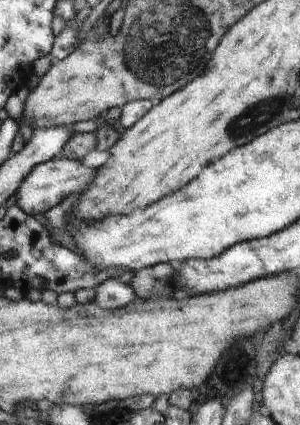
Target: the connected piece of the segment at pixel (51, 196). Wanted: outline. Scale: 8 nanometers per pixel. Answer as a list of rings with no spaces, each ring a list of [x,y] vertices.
[[[54,157],[49,161],[37,164],[18,187],[16,204],[26,214],[44,216],[50,208],[60,204],[70,194],[85,191],[94,178],[95,170],[83,166],[80,161],[70,160],[66,157]]]

